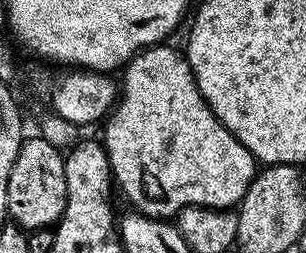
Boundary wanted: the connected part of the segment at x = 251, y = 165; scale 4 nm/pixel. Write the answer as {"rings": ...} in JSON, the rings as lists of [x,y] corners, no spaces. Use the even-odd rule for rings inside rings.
{"rings":[[[171,44],[150,46],[148,50],[143,50],[139,54],[136,54],[127,63],[122,74],[119,101],[115,103],[115,109],[107,115],[105,125],[102,127],[102,129],[104,128],[103,135],[101,135],[101,141],[107,147],[107,159],[111,165],[111,176],[118,193],[120,190],[135,205],[132,207],[138,213],[146,214],[148,218],[162,218],[164,220],[174,219],[179,211],[187,206],[208,206],[214,210],[229,210],[238,207],[239,202],[245,196],[245,192],[249,192],[249,184],[253,184],[253,180],[255,179],[257,159],[249,153],[245,148],[245,144],[238,142],[229,133],[225,128],[225,124],[221,124],[218,116],[211,111],[207,101],[201,96],[197,80],[193,76],[193,68],[189,64],[186,53],[182,49],[174,50]]]}

